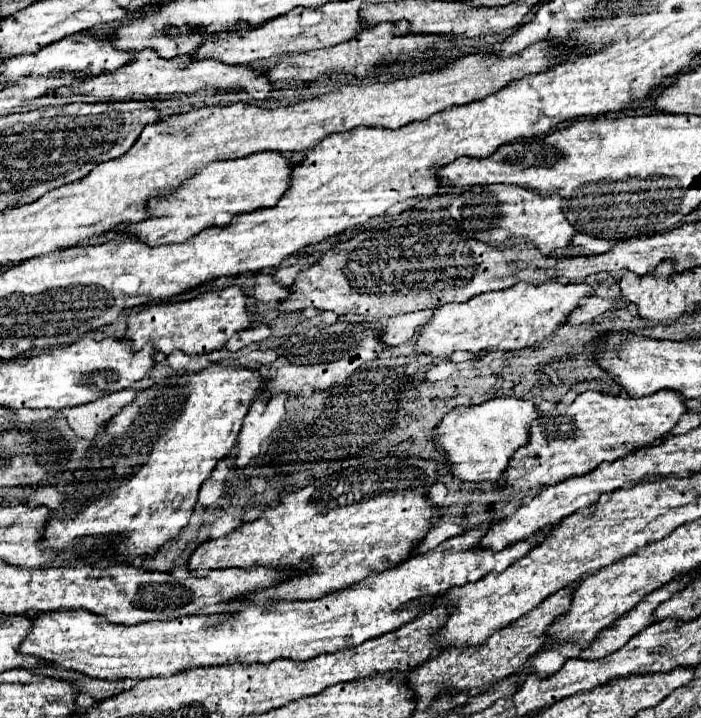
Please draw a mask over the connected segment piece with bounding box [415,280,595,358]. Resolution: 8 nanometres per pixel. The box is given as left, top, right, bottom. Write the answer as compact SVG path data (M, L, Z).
M551 280L535 286L519 282L513 288L485 292L461 304L445 304L437 308L435 316L421 328L415 348L417 352L449 358L457 350L477 354L479 350L521 350L535 346L535 342L545 340L563 326L569 314L579 306L579 300L593 296L593 292L589 284L561 284Z

